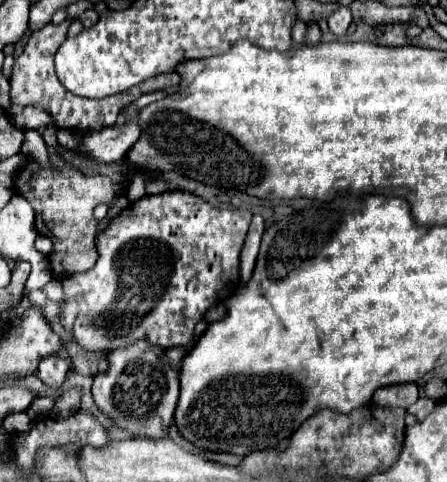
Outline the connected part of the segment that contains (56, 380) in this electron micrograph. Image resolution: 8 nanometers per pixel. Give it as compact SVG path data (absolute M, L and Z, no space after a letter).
M56 355L44 357L38 365L38 377L42 379L44 385L52 389L58 389L64 383L66 373L68 373L68 363Z

